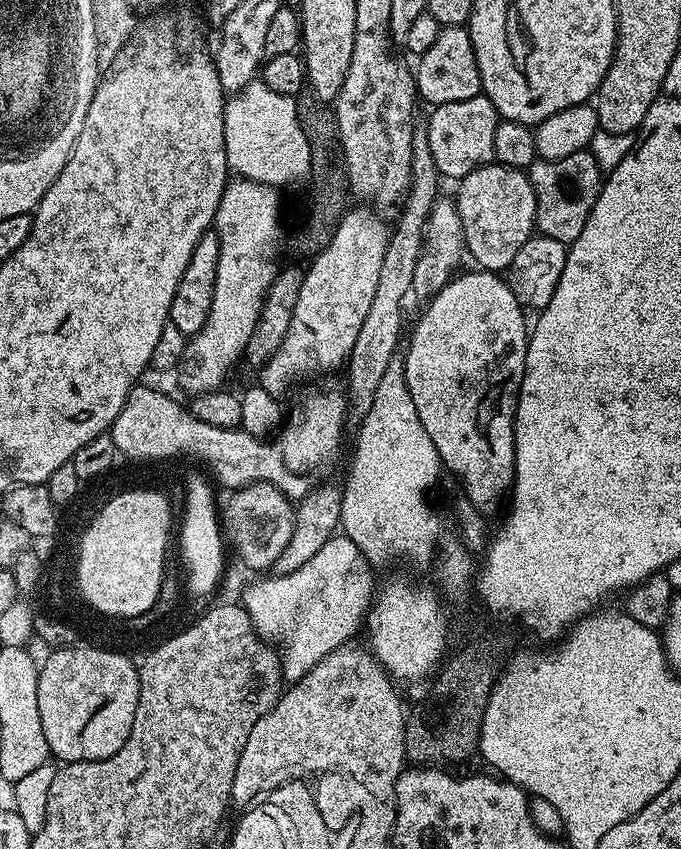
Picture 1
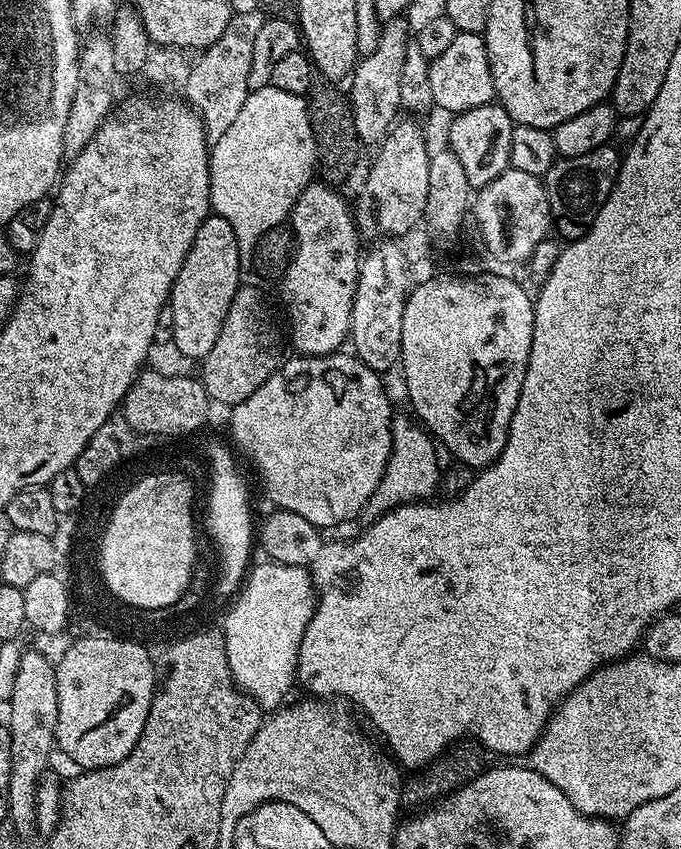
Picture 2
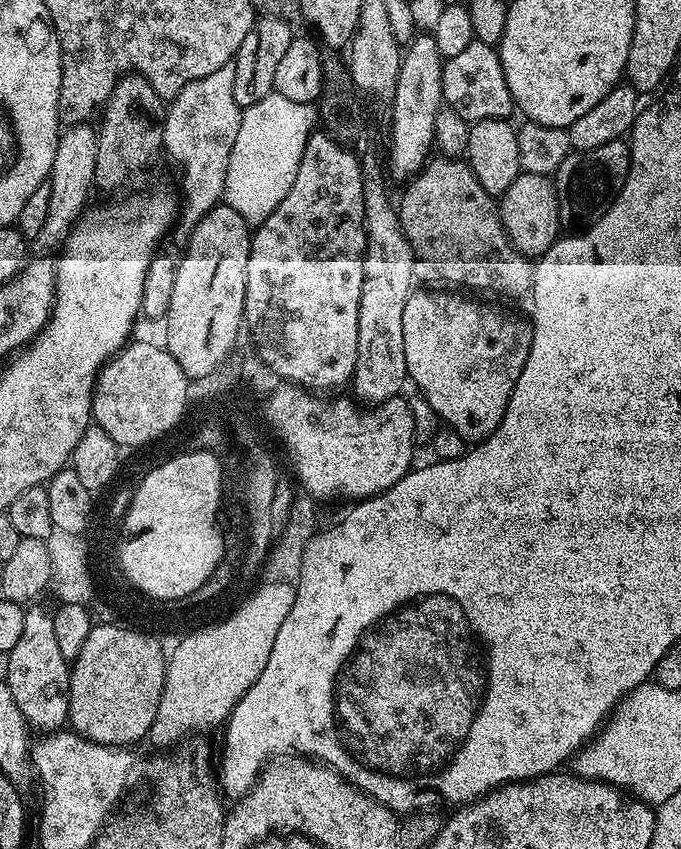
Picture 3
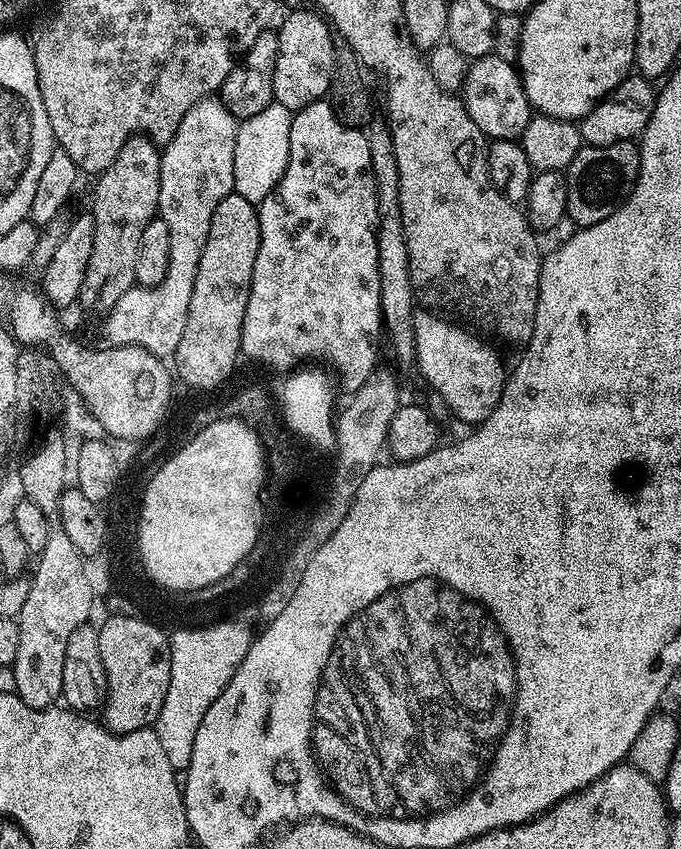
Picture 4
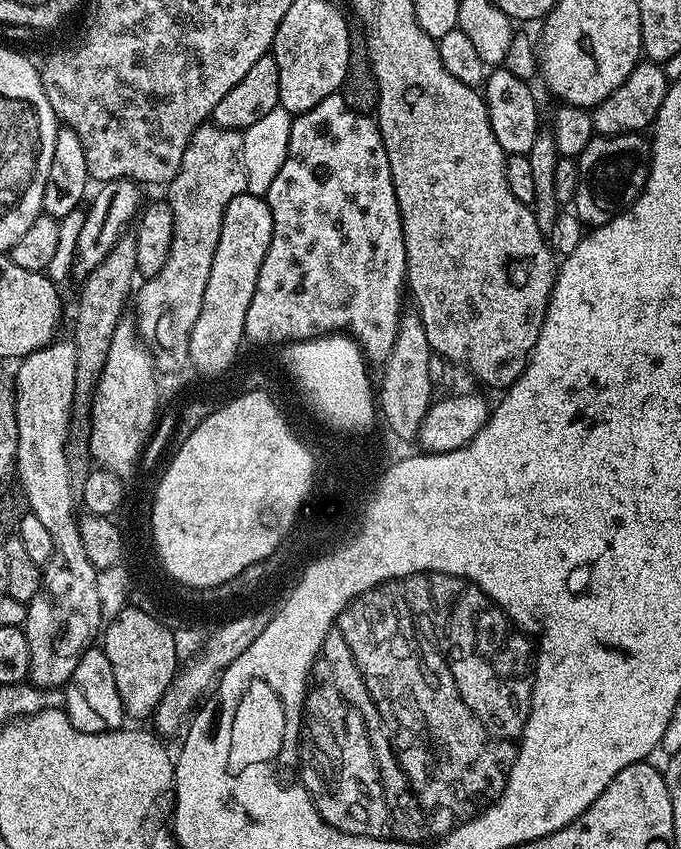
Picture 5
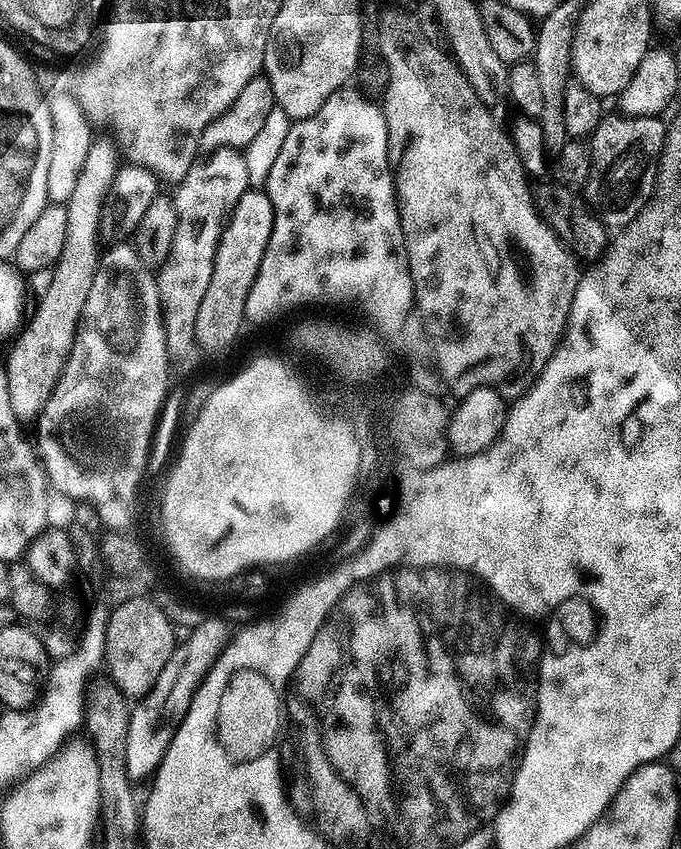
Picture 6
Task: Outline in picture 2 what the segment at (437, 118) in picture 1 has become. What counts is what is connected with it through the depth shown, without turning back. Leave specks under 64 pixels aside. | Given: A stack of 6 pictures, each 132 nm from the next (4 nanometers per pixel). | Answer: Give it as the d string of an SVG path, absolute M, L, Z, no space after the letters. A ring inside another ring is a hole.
M493 102L486 106L474 106L474 110L457 112L451 120L447 147L451 148L458 158L473 189L485 188L510 166L510 134L514 127L510 114L506 114L501 104Z

